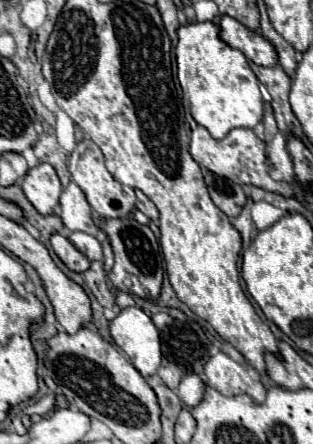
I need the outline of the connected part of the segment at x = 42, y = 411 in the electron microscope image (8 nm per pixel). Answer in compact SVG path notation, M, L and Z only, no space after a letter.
M45 395L43 399L39 399L37 403L33 403L33 405L29 405L29 407L25 407L23 409L23 415L39 415L39 417L45 417L47 413L51 413L55 409L55 397L51 397L51 395Z

